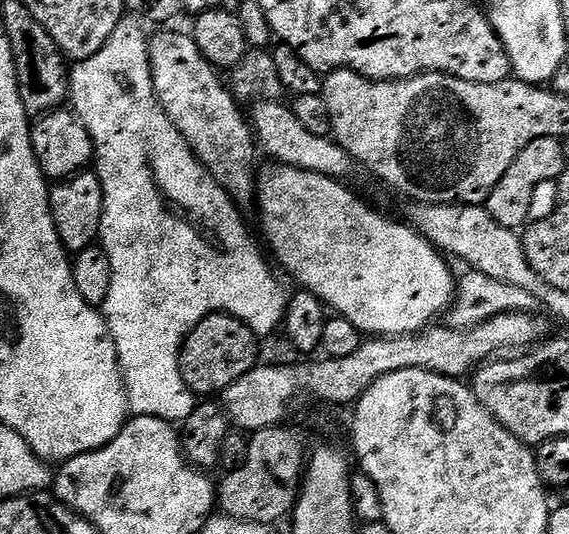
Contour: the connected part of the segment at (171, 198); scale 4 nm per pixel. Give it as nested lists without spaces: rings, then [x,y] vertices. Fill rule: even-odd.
[[[122,22],[117,26],[117,30],[113,30],[109,42],[105,42],[105,46],[101,46],[101,50],[97,50],[97,54],[93,54],[93,58],[80,60],[70,69],[69,104],[75,117],[85,126],[85,130],[95,147],[93,171],[99,177],[103,191],[103,213],[101,214],[98,243],[105,250],[105,254],[109,254],[109,266],[113,270],[113,278],[109,282],[109,298],[105,298],[101,311],[117,350],[119,371],[123,374],[123,387],[127,389],[127,406],[130,415],[182,422],[189,418],[189,414],[193,414],[197,403],[195,393],[188,388],[187,383],[181,378],[181,366],[179,365],[179,355],[187,335],[206,316],[216,314],[237,317],[240,322],[247,324],[249,330],[259,338],[264,338],[263,336],[269,335],[270,332],[276,331],[278,333],[283,323],[283,317],[287,314],[289,292],[286,292],[279,285],[278,278],[271,273],[270,266],[263,261],[263,256],[259,253],[254,238],[247,233],[247,228],[243,225],[244,213],[213,178],[213,174],[209,174],[209,170],[205,170],[205,166],[193,154],[193,150],[187,145],[185,138],[177,130],[177,126],[173,126],[173,122],[165,114],[165,110],[155,93],[153,78],[151,77],[149,36],[148,33],[143,33],[142,26],[144,27],[144,25],[139,24]]]

